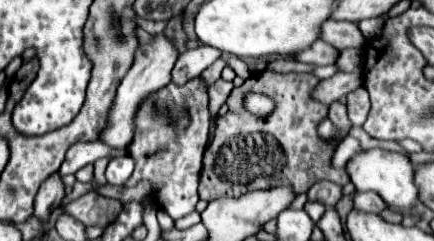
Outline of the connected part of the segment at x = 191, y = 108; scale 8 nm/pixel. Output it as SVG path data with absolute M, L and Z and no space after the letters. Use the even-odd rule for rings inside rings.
M198 76L184 86L170 82L166 88L160 88L142 102L134 122L134 140L128 146L128 156L134 158L136 166L126 184L136 186L138 180L148 180L154 202L178 220L192 212L198 202L198 172L212 126L208 90L202 78Z

